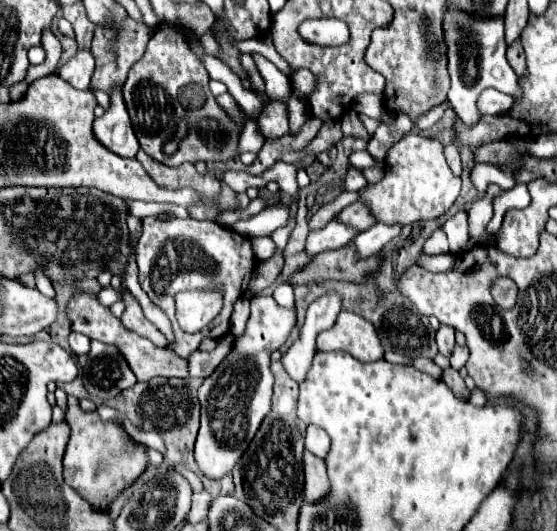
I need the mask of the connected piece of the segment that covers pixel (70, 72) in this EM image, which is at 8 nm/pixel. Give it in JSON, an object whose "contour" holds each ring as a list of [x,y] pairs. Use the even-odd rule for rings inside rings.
{"contour":[[[80,49],[74,57],[70,57],[58,73],[76,89],[88,89],[90,87],[90,77],[94,73],[94,57],[90,51]]]}

